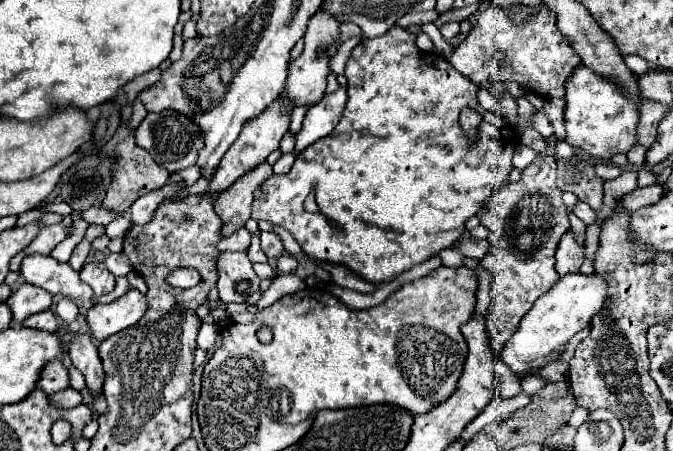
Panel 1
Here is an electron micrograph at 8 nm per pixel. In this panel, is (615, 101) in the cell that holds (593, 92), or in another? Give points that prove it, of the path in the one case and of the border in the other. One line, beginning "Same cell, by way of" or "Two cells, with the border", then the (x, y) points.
Same cell, by way of (592, 94)

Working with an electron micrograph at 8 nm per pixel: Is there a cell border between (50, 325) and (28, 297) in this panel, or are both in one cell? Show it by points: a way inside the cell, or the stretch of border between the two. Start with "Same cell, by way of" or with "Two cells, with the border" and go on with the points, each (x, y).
Two cells, with the border (21, 325), (22, 321), (30, 317), (30, 315), (35, 315), (36, 313), (43, 313), (44, 311), (50, 310)

